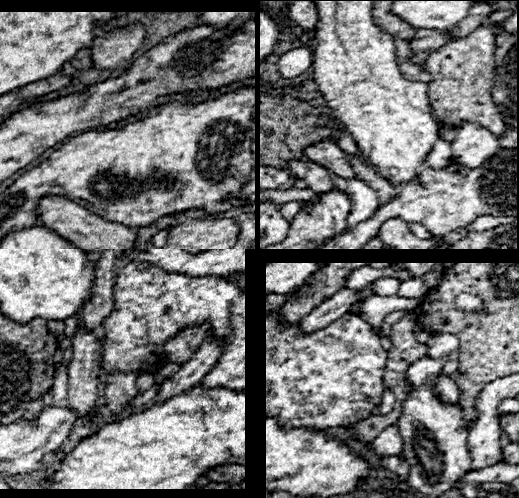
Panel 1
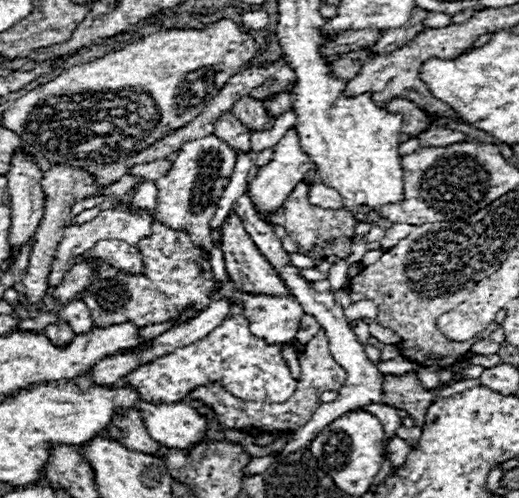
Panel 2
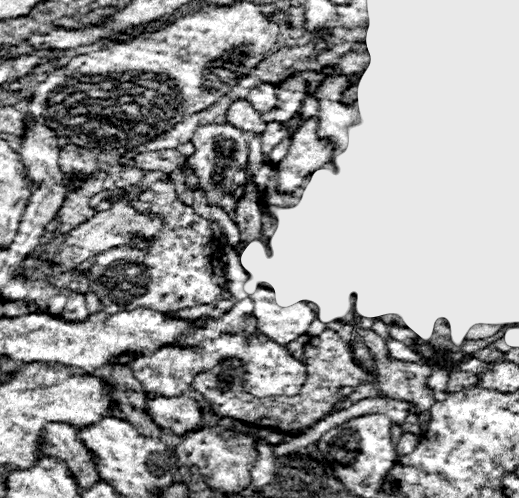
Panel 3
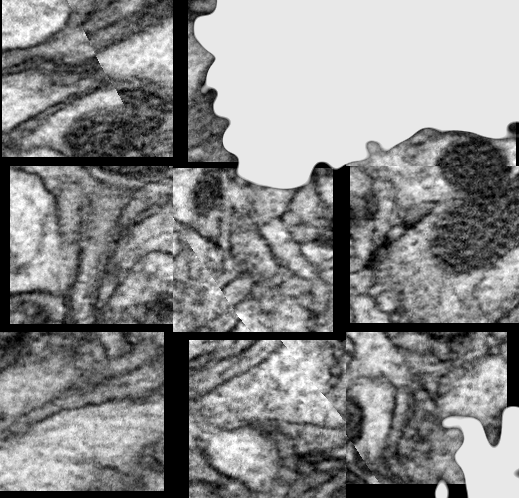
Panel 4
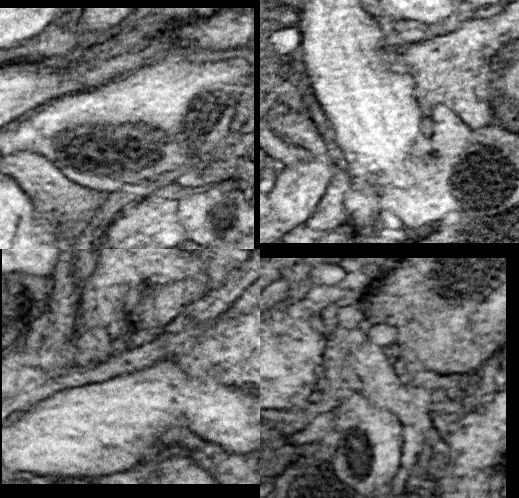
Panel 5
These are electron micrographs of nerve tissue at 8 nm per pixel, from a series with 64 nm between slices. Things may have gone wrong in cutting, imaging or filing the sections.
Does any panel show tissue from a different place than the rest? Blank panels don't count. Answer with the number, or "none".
none

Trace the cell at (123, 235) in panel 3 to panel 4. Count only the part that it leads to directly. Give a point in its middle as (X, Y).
(172, 231)

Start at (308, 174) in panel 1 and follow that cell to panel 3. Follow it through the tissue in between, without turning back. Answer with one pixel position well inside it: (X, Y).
(243, 115)

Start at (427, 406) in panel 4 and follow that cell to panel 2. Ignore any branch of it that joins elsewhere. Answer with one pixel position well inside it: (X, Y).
(412, 435)

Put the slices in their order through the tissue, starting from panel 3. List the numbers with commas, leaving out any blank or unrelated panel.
3, 2, 4, 5, 1

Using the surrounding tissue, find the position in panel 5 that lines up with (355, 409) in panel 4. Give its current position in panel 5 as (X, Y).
(364, 447)

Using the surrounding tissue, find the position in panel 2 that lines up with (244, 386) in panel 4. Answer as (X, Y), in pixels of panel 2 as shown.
(187, 358)

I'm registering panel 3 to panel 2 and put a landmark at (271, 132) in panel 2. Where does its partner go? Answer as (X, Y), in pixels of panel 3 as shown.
(288, 125)

